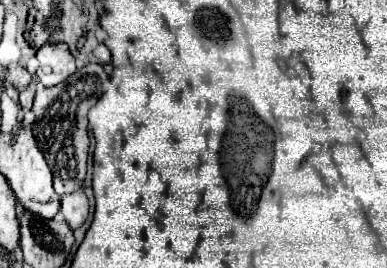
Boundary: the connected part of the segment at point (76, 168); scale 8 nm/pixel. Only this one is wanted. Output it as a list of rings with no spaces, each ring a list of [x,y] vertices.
[[[88,64],[80,68],[74,76],[70,76],[66,82],[52,86],[52,88],[42,88],[36,92],[34,98],[34,136],[36,142],[40,144],[40,150],[44,152],[44,158],[48,166],[52,168],[54,176],[54,190],[62,196],[68,192],[78,192],[84,176],[86,176],[86,160],[88,160],[88,110],[96,104],[96,100],[106,92],[110,84],[108,74],[100,64]]]

